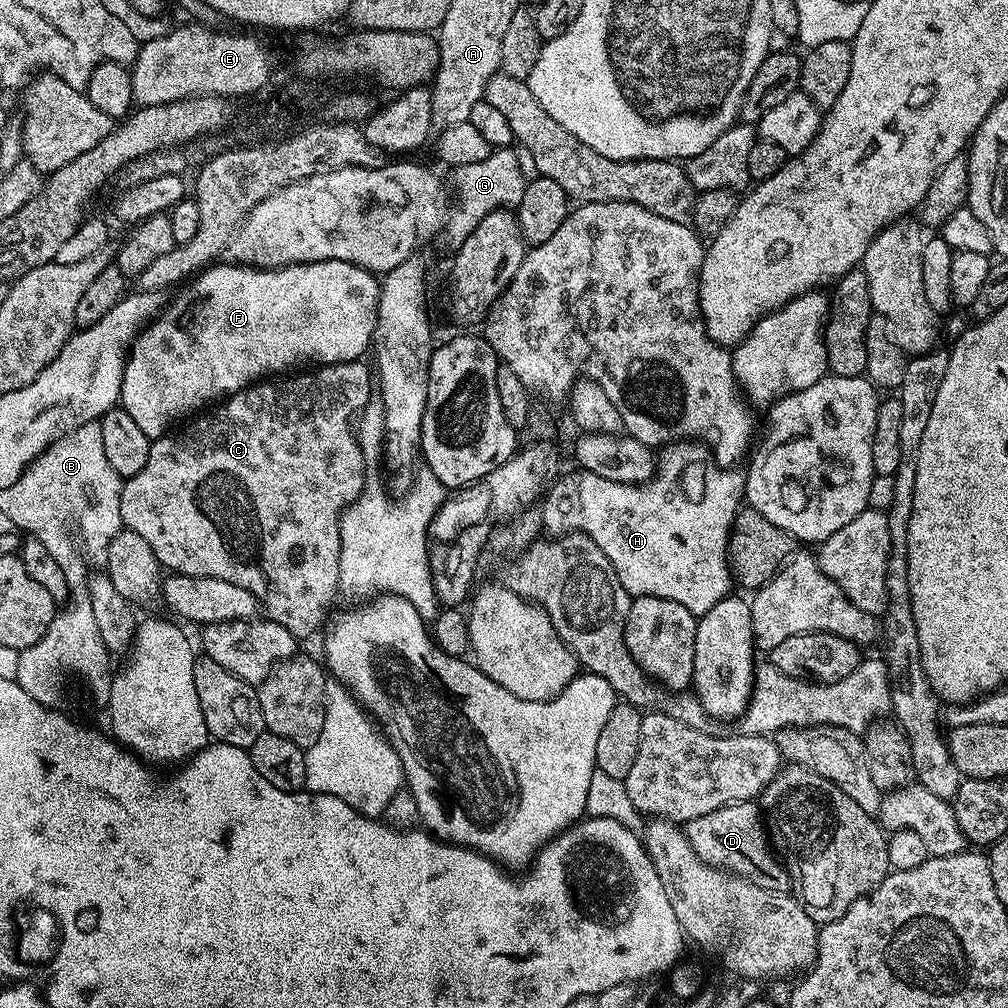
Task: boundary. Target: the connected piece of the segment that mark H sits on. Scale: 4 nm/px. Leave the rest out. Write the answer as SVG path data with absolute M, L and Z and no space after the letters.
M700 442L669 444L659 453L656 461L655 476L647 480L645 484L612 482L610 478L602 478L602 474L594 474L593 472L585 472L583 470L568 472L564 477L561 475L559 478L551 481L550 487L547 489L546 495L542 500L544 510L543 531L551 534L553 537L563 536L566 532L585 532L600 547L602 554L606 554L606 558L610 558L610 566L614 566L614 574L618 574L618 582L622 582L622 586L626 589L629 596L633 598L638 596L670 598L670 602L678 602L678 606L686 606L686 610L690 610L699 618L705 612L710 611L719 600L724 599L725 596L733 591L734 577L728 559L728 537L732 535L732 524L736 520L736 514L740 511L746 500L744 494L745 473L737 470L735 467L721 468L719 464L709 459L709 456L709 449Z

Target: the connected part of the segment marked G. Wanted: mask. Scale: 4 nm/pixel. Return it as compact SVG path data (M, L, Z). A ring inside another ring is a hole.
M511 147L493 150L482 162L470 162L470 166L455 169L456 209L447 213L442 224L442 237L452 250L459 248L469 234L486 218L486 214L511 209L519 205L526 177L519 168L519 158Z

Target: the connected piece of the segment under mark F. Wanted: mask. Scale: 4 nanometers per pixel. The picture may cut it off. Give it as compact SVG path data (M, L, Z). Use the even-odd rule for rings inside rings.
M323 260L309 264L288 264L284 268L250 268L235 262L218 263L220 262L205 267L199 275L189 279L179 289L181 292L173 300L171 297L170 303L161 311L160 315L132 341L128 358L124 362L119 403L126 410L126 414L130 414L130 418L134 418L135 424L142 429L142 434L146 434L150 438L165 435L175 425L172 424L175 420L187 421L189 418L195 417L201 410L207 409L213 402L233 396L234 393L241 392L243 388L247 388L249 384L259 381L261 378L288 374L301 366L323 366L360 360L363 357L363 352L367 348L369 351L373 347L376 335L376 311L378 310L380 280L373 273L367 272L366 269L359 268L358 265L350 262L338 262L337 260Z

